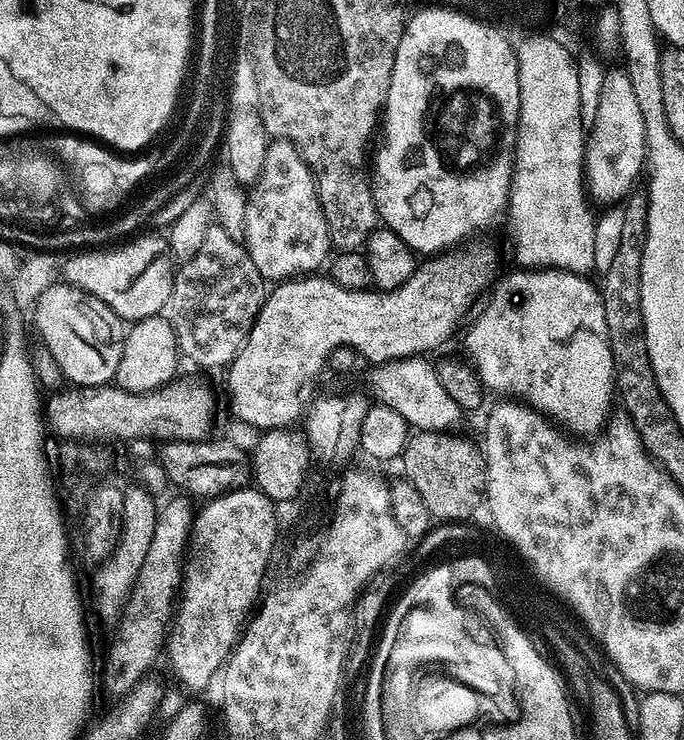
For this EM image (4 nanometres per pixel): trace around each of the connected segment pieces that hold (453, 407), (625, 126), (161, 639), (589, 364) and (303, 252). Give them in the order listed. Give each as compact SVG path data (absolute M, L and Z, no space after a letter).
M423 355L408 356L404 360L390 360L386 364L375 365L372 371L372 390L379 403L398 410L408 423L409 429L416 432L446 432L455 429L462 417L462 409L446 389L436 373L437 365Z
M609 65L612 76L603 79L601 102L598 103L597 121L586 136L584 149L584 174L591 199L617 203L625 199L633 189L638 174L643 173L645 154L645 122L642 110L635 98L630 76L623 65Z
M175 498L169 499L167 503L163 505L158 511L158 522L154 526L154 539L150 542L150 550L146 553L146 562L142 562L142 570L138 574L138 578L134 586L132 587L132 594L128 599L128 605L124 610L124 615L121 617L119 624L117 625L118 630L116 632L116 638L110 648L110 652L108 654L108 658L104 662L104 684L102 680L102 688L105 688L106 691L109 692L110 695L114 696L113 698L123 698L130 694L132 690L134 690L134 686L138 686L138 682L140 680L145 679L149 675L148 672L152 668L152 663L155 662L156 659L161 659L162 653L166 648L166 637L170 631L170 625L174 619L174 605L178 600L178 593L180 591L180 585L182 583L182 565L184 562L184 557L186 555L186 549L188 546L188 536L192 533L192 517L194 515L194 508L191 508L190 505L187 504L184 500L175 500Z
M561 268L515 271L491 285L488 301L487 296L483 301L484 309L471 317L472 325L468 329L463 329L467 359L489 393L497 392L500 398L531 408L573 437L592 438L588 436L603 430L612 412L612 400L614 404L618 396L604 293L588 281L587 275L578 272Z
M273 139L269 143L260 179L247 195L243 245L254 266L258 266L268 282L283 282L319 273L323 269L320 267L323 264L325 267L329 259L328 227L316 180L300 151L290 142Z

